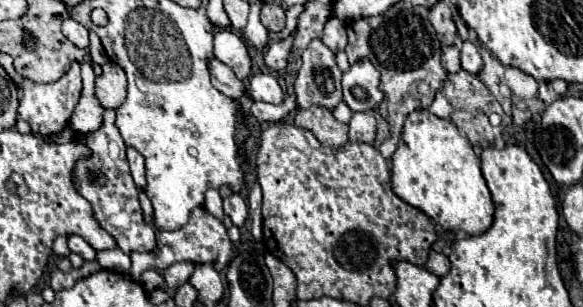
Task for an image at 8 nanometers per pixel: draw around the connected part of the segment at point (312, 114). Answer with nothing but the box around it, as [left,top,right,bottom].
[294,106,348,148]

